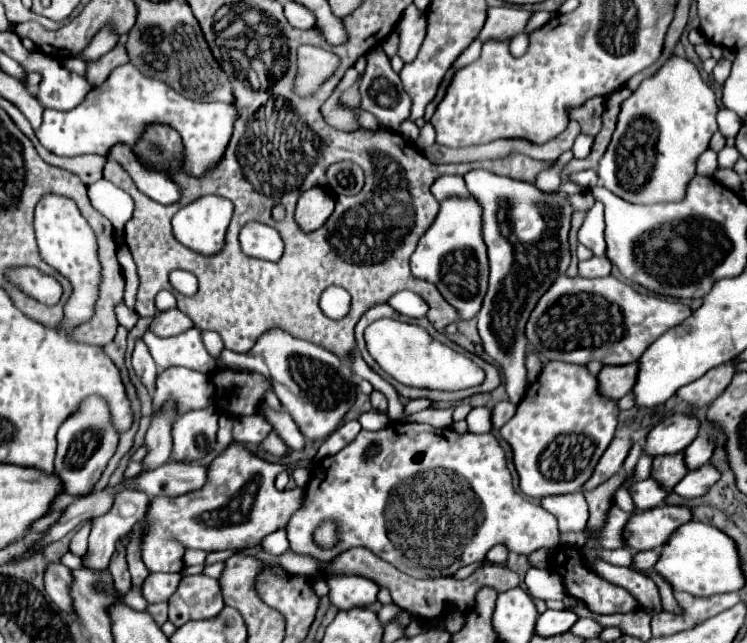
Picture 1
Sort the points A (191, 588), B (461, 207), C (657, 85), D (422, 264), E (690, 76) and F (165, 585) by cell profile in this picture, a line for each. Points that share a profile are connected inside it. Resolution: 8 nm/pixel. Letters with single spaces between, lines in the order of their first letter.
A
B D
C E
F

